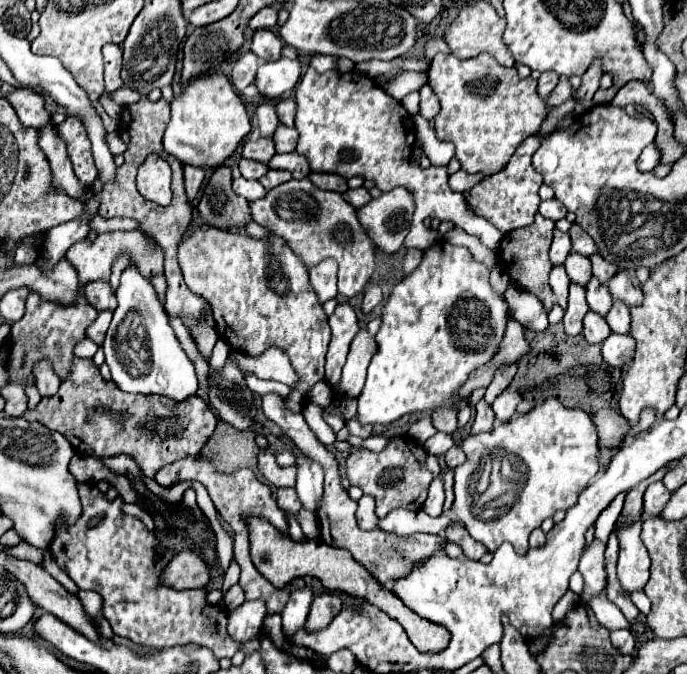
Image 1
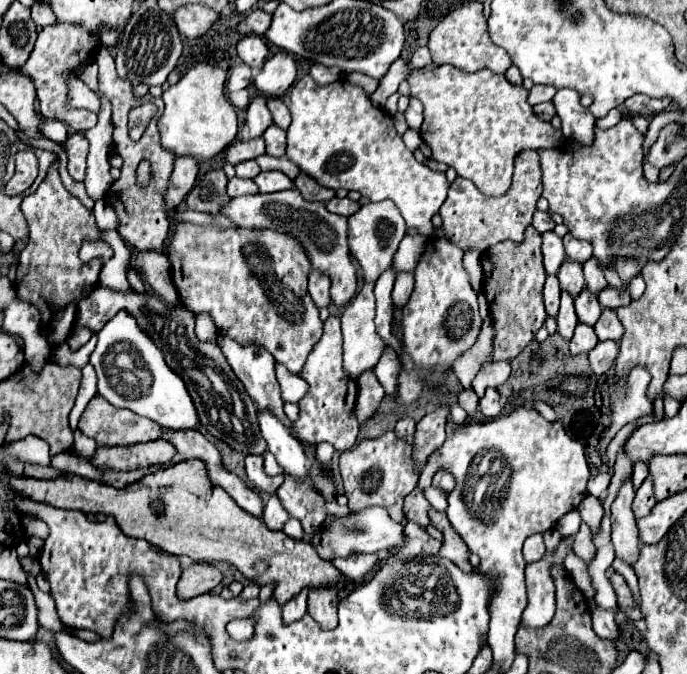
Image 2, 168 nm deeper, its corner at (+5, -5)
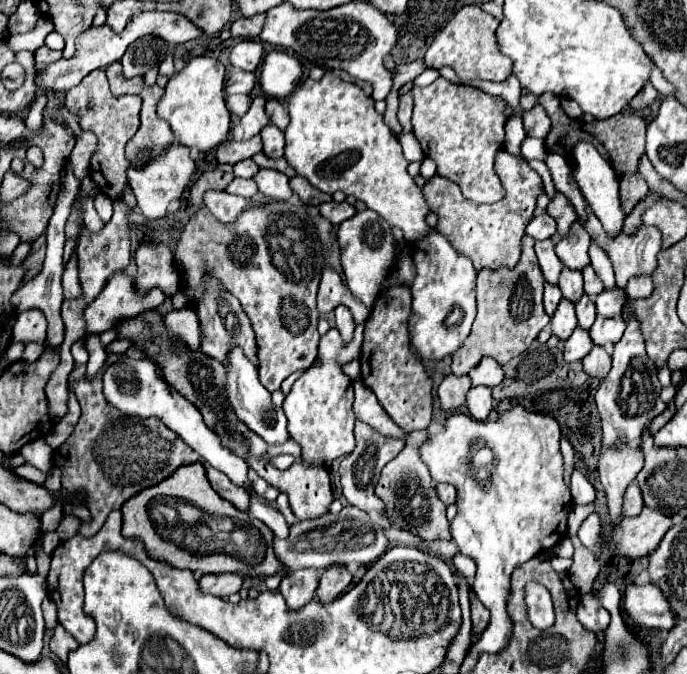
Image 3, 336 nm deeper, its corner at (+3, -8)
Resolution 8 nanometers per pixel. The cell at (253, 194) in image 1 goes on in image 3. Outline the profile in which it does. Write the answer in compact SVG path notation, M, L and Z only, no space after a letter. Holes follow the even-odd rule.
M235 178L227 188L229 194L237 194L243 198L253 198L257 194L257 184L253 180L245 180L245 178Z

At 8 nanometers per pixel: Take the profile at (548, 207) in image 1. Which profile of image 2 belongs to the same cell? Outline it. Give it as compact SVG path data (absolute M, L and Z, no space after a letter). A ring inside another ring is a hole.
M535 211L535 217L533 217L533 227L535 227L539 233L553 231L555 221L551 219L551 215L549 215L547 211Z

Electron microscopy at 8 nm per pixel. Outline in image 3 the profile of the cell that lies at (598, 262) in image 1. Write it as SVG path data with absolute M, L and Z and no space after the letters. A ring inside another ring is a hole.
M587 266L587 268L583 270L583 290L585 290L585 294L591 296L591 298L595 298L597 294L603 292L603 282L601 282L601 278L595 274L593 266Z

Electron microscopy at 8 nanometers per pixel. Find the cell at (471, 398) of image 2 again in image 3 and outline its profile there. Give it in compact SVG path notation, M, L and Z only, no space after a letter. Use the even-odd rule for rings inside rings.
M447 374L439 384L439 400L443 410L463 410L465 408L465 392L471 388L469 376L455 376Z

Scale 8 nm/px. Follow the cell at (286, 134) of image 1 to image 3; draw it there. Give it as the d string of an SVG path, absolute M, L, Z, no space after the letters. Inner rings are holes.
M267 124L261 130L261 138L263 138L263 152L269 158L281 158L283 156L283 132L277 130L273 124Z

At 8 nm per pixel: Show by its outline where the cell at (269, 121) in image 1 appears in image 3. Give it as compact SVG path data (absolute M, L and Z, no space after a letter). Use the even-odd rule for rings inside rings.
M257 96L251 102L251 108L247 110L245 116L241 116L241 128L243 128L243 138L251 138L261 132L263 126L269 124L269 116L265 114L265 98Z

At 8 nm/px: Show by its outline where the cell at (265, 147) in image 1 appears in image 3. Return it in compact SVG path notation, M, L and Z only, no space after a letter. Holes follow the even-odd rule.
M253 136L249 140L241 140L241 142L235 142L235 140L227 140L223 144L217 146L217 162L223 162L223 164L237 164L245 158L251 158L253 154L261 152L261 136Z

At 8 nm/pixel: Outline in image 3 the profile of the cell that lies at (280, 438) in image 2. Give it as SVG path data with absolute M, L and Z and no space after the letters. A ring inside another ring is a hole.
M233 346L227 354L227 364L225 364L225 394L229 400L231 410L235 412L237 420L243 422L251 432L259 434L267 444L283 444L289 440L289 432L287 432L287 420L281 408L275 408L271 402L271 392L267 388L263 388L263 384L257 378L257 366L245 358L243 350L239 346Z

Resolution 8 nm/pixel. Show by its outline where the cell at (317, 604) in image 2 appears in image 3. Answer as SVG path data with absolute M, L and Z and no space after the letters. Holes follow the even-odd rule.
M329 566L323 574L321 574L321 580L319 580L319 588L315 592L315 596L327 604L331 600L335 600L339 594L343 594L343 590L351 584L353 576L351 572L345 568L345 566Z

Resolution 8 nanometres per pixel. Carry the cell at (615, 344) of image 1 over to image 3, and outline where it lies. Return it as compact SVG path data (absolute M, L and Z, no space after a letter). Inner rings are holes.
M595 346L581 362L583 362L585 374L593 378L605 378L609 372L609 354L601 346Z

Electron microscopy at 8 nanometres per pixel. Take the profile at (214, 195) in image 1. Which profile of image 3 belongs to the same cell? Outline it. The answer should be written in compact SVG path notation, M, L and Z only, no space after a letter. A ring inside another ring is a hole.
M209 170L209 172L203 172L199 176L199 180L193 184L191 188L191 202L195 208L201 206L203 202L203 194L207 190L225 190L227 184L233 180L235 176L233 174L225 174L221 170Z

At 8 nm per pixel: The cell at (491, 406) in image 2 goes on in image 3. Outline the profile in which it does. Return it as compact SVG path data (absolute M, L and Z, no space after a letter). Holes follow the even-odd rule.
M475 386L467 392L467 408L475 420L485 420L493 408L491 390L485 386Z

